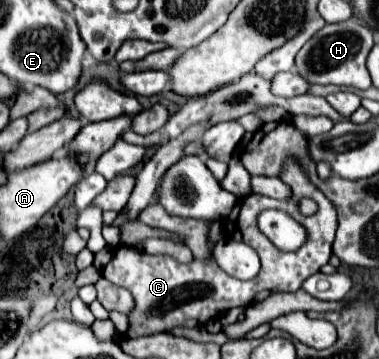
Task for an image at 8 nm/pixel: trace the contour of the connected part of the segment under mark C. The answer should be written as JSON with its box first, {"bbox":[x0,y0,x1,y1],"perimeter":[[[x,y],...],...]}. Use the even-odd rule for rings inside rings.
{"bbox":[102,156,338,338],"perimeter":[[[288,156],[284,160],[284,168],[279,178],[290,186],[292,190],[290,200],[272,200],[266,196],[250,194],[241,204],[241,209],[234,208],[224,222],[228,238],[242,240],[258,252],[262,260],[262,274],[258,274],[258,278],[254,280],[242,282],[232,278],[230,274],[224,274],[224,270],[216,266],[216,260],[212,256],[208,258],[208,262],[192,260],[190,264],[182,264],[166,254],[150,256],[134,246],[118,246],[114,250],[112,260],[102,268],[102,276],[120,288],[130,288],[134,296],[136,308],[130,314],[130,330],[126,332],[126,336],[138,338],[144,334],[166,332],[172,330],[174,326],[186,326],[186,328],[204,326],[208,320],[218,318],[232,306],[252,306],[262,302],[274,292],[298,290],[306,278],[310,278],[312,274],[316,274],[316,270],[327,264],[332,255],[332,240],[338,226],[336,210],[332,202],[310,182],[301,168],[300,162],[294,156]],[[302,198],[314,200],[318,204],[318,212],[312,216],[304,216],[298,208],[299,199]],[[264,208],[282,208],[306,228],[308,240],[300,250],[296,252],[278,250],[276,256],[276,246],[264,234],[260,234],[256,226],[256,216]]]}

